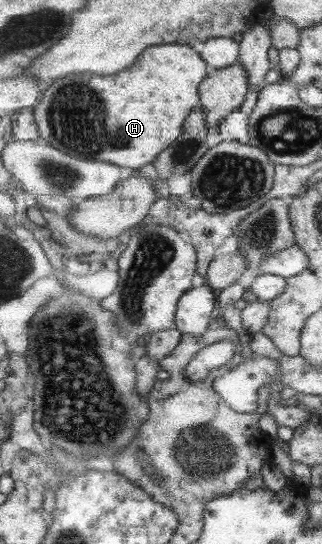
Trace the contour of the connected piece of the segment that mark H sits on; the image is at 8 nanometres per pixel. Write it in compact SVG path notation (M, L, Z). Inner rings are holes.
M161 44L146 49L141 59L129 71L121 71L121 75L91 75L91 81L79 79L85 75L74 76L77 81L59 78L51 89L46 89L41 103L32 109L39 127L39 138L71 157L107 161L122 167L126 172L143 169L184 134L185 119L200 105L200 86L208 77L207 66L207 61L194 47Z

